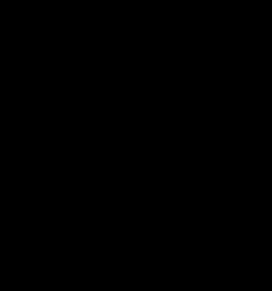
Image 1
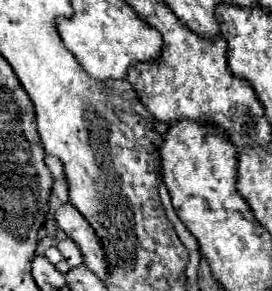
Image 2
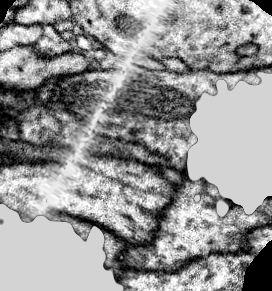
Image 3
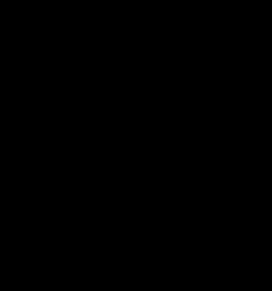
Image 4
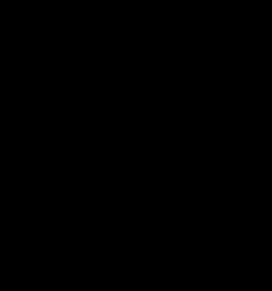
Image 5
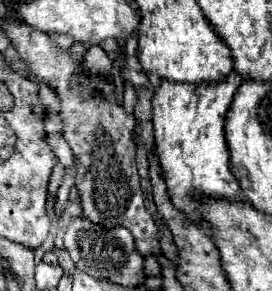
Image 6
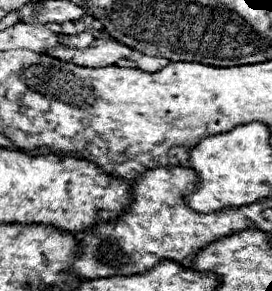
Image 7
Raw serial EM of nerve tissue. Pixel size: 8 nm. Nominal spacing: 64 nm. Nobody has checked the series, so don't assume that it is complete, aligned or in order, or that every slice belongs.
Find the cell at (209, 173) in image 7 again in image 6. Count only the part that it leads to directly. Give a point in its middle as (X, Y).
(69, 1)

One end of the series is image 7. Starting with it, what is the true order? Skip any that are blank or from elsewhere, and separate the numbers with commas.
7, 2, 3, 6

